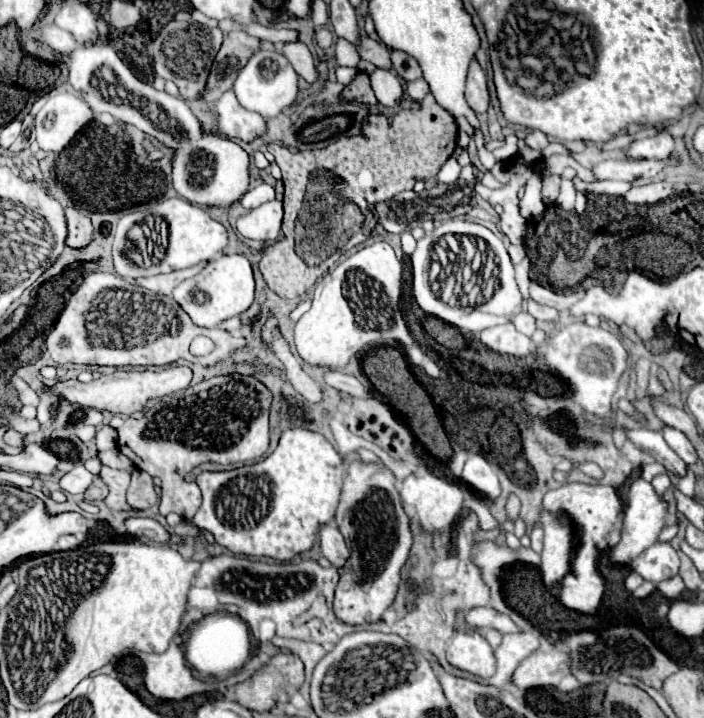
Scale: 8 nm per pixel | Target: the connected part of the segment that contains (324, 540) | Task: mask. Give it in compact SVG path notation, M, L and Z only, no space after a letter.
M324 524L318 530L318 544L322 550L322 556L326 556L332 566L342 568L344 562L348 560L348 548L344 546L344 538L340 534L340 530L336 530L336 526Z

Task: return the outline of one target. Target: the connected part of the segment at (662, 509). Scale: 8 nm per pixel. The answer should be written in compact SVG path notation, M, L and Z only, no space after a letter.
M636 478L628 488L628 504L624 508L624 528L622 528L622 540L614 550L610 550L612 562L618 564L630 564L636 556L640 556L648 546L652 546L658 540L660 530L666 524L668 516L668 502L656 494L650 482L644 478Z

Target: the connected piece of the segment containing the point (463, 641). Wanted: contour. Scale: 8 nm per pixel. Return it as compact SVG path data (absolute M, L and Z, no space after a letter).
M458 630L448 642L446 658L452 666L466 670L480 678L490 678L496 670L496 658L486 642L476 630Z

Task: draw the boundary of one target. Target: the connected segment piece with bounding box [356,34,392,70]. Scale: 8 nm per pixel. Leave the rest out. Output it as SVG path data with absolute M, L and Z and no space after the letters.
M362 34L360 42L356 44L356 50L358 50L358 54L360 54L362 60L368 60L368 62L372 62L378 68L390 70L392 60L388 58L388 48L382 42L376 42L376 40L368 38L366 34Z

